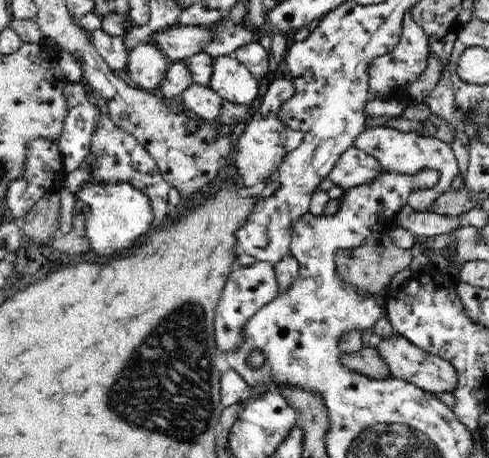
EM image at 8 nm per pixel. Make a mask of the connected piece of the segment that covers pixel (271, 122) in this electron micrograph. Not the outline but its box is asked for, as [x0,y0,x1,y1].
[232,76,304,186]

